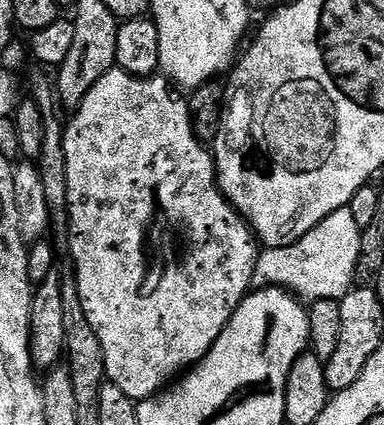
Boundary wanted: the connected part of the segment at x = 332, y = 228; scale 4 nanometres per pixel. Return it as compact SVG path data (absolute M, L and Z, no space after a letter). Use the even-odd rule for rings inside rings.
M348 207L338 209L295 244L264 249L255 265L254 285L259 288L278 286L280 290L290 290L308 303L321 299L339 301L356 281L361 234L362 229L355 224L351 210Z

